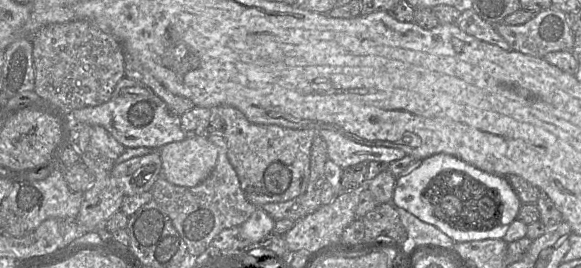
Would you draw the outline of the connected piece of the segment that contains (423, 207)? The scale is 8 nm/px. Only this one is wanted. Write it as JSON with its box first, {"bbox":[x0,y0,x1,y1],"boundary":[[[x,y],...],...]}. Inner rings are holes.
{"bbox":[392,153,522,243],"boundary":[[[445,153],[427,157],[419,161],[409,172],[397,177],[392,203],[410,212],[421,221],[437,227],[455,243],[503,239],[509,225],[517,219],[517,214],[522,205],[520,199],[506,181],[505,176],[489,174],[459,157]],[[429,182],[432,182],[431,189],[435,188],[435,192],[430,198],[427,198],[423,194],[423,190]]]}

